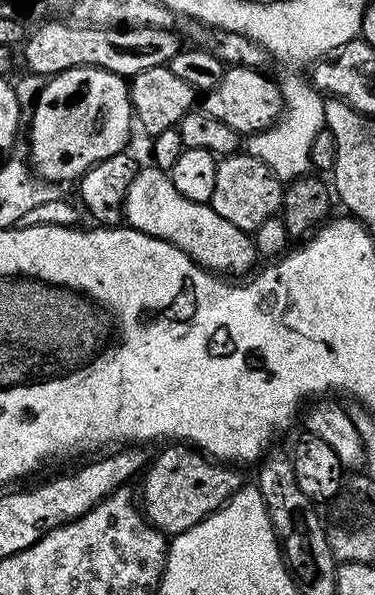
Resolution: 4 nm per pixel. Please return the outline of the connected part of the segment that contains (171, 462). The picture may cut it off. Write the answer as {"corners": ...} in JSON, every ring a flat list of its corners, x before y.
{"corners":[[182,442,166,446,159,456,157,453,151,459,150,467,141,477,140,508,146,519,170,538,184,530,192,530,196,522,208,518,208,514,224,506,243,487,244,480,238,477,237,470,225,468,222,464,225,463,215,462]]}

